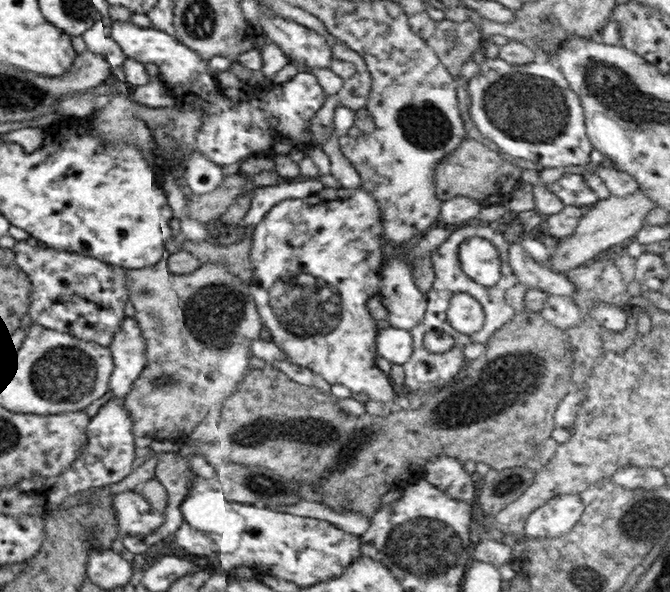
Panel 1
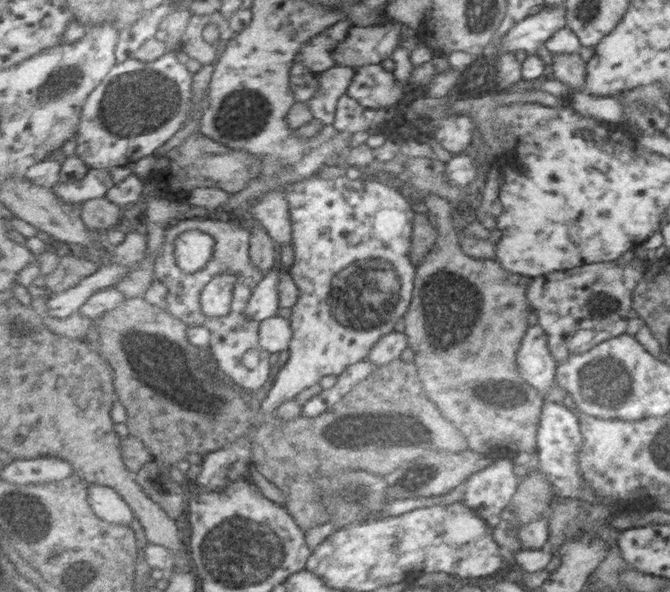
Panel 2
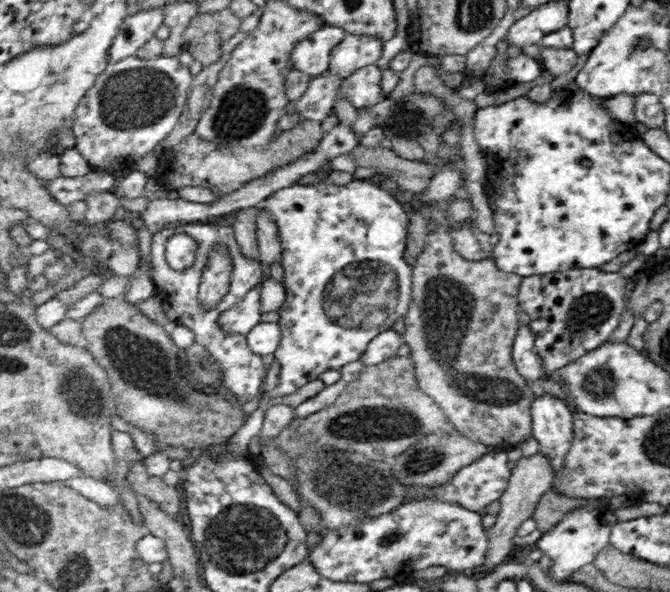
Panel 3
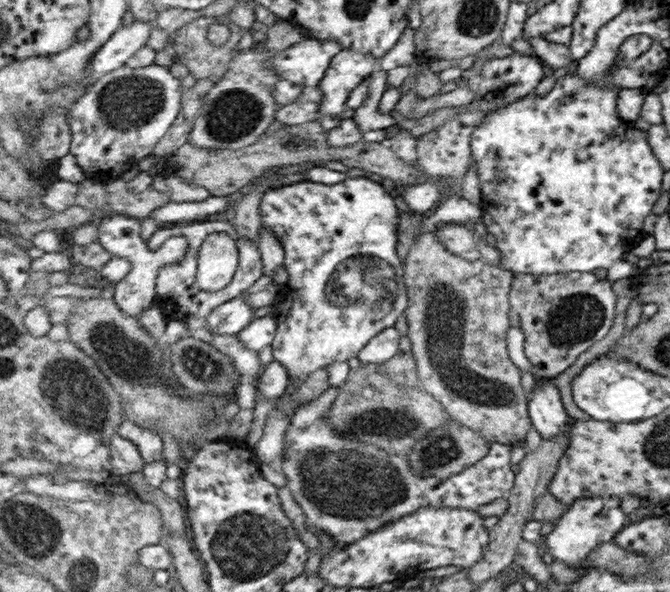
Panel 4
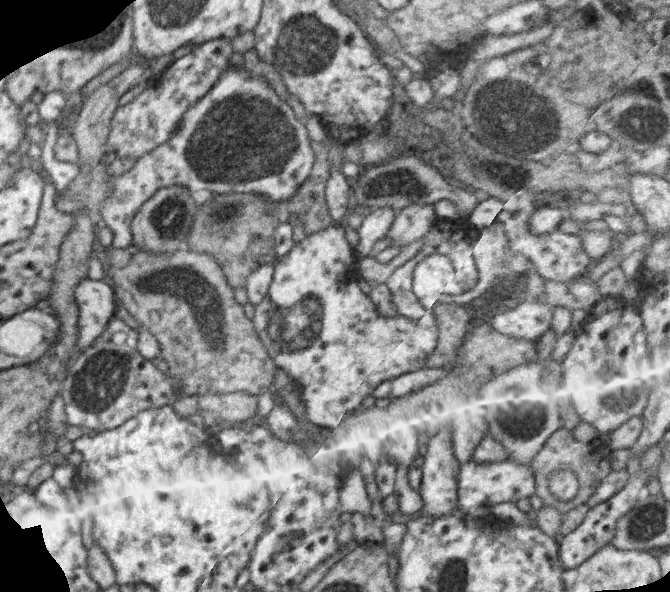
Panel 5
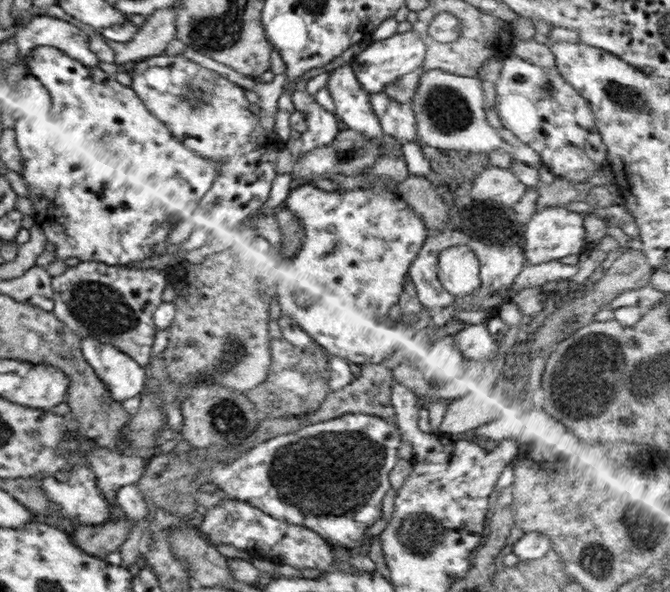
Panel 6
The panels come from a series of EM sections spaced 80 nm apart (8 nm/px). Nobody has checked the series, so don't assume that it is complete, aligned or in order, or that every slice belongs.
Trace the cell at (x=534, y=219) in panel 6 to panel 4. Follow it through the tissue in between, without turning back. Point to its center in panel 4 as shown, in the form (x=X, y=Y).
(x=136, y=293)

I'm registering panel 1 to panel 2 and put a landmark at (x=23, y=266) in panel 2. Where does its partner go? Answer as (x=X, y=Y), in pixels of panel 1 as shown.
(x=646, y=276)

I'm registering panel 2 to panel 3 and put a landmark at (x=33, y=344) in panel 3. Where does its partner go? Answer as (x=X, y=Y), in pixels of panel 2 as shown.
(x=42, y=340)

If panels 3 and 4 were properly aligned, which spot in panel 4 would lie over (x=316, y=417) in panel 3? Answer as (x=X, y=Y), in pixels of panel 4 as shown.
(x=322, y=416)

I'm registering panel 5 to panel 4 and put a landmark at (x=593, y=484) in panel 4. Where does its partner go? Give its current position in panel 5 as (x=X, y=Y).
(x=20, y=243)

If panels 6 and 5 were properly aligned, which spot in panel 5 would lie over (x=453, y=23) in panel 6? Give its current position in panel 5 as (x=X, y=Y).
(x=570, y=482)

